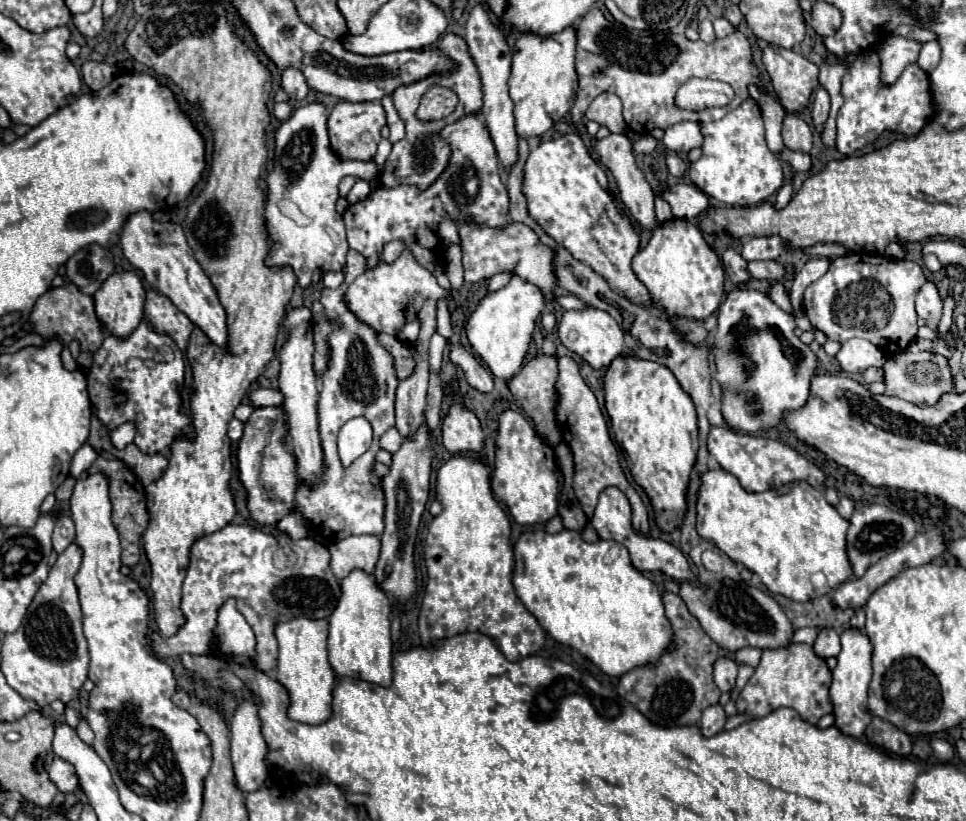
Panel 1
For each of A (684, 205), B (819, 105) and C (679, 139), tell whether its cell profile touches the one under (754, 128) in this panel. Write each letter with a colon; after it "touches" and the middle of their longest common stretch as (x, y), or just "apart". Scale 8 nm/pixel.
A: touches (699, 188)
B: apart
C: touches (701, 134)

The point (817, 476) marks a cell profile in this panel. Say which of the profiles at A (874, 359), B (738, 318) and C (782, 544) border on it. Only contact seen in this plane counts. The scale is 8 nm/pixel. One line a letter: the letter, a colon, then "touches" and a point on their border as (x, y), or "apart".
A: apart
B: touches (741, 431)
C: touches (767, 488)

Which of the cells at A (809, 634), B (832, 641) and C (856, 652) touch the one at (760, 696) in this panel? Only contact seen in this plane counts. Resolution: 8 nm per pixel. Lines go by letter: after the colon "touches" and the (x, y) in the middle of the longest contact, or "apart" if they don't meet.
A: touches (803, 643)
B: touches (817, 654)
C: touches (828, 692)

